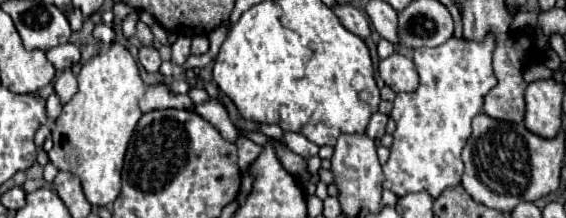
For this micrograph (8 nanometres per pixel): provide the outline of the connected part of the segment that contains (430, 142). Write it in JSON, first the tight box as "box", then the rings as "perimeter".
{"box":[383,33,497,199],"perimeter":[[[487,33],[483,41],[469,41],[465,37],[451,37],[447,43],[439,47],[419,47],[413,51],[413,63],[419,73],[419,87],[411,93],[399,93],[393,101],[391,119],[395,121],[397,129],[393,133],[393,145],[391,145],[391,157],[383,165],[385,181],[383,189],[393,191],[397,197],[403,197],[407,193],[419,193],[427,191],[433,199],[437,199],[443,191],[455,189],[461,183],[463,175],[463,161],[461,151],[471,135],[471,119],[483,111],[483,99],[485,95],[497,85],[497,79],[493,75],[493,51],[495,51],[495,33]]]}

